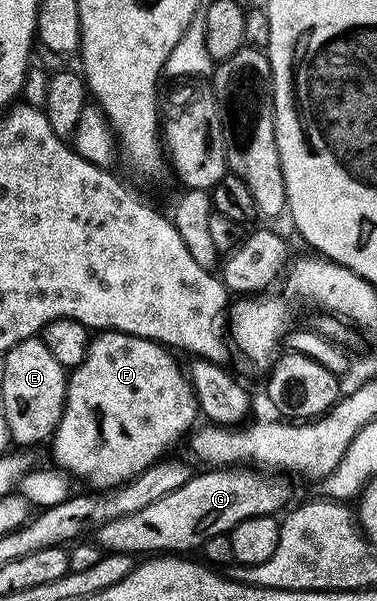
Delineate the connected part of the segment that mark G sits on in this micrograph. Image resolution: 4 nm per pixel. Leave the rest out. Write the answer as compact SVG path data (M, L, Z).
M223 466L218 470L203 470L200 474L192 475L177 490L165 494L165 498L157 498L145 510L137 510L128 516L117 518L105 526L101 526L97 533L97 543L107 552L147 552L143 554L187 554L190 548L202 549L209 538L230 533L245 518L254 516L270 516L278 513L278 508L287 500L287 488L279 480L270 480L262 471L250 472L247 466Z

